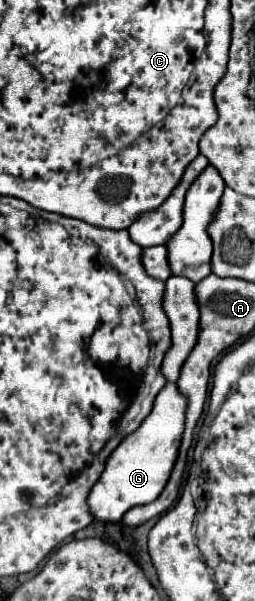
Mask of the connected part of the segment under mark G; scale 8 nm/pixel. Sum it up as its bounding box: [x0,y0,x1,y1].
[87,384,187,522]

